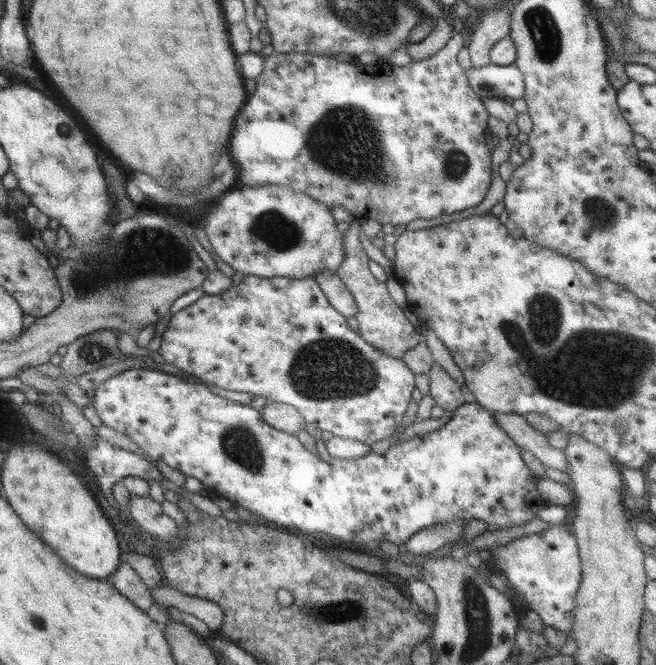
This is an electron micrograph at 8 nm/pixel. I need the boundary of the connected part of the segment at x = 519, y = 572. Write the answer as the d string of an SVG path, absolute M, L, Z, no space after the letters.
M553 525L490 550L493 566L475 568L475 571L511 601L517 616L521 619L525 612L534 610L543 625L564 633L570 630L581 580L581 560L571 530Z

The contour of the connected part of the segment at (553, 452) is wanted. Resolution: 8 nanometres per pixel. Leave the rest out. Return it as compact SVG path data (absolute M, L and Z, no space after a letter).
M499 412L495 413L494 417L503 432L519 449L533 454L542 465L565 473L565 468L567 468L565 453L562 450L552 448L548 444L546 436L535 430L525 420L525 417L519 416L519 414L499 414Z

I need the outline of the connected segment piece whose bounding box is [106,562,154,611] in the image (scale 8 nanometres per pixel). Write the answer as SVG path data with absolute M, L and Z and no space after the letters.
M119 562L117 570L106 581L142 611L147 611L149 606L154 604L150 588L139 579L126 562Z

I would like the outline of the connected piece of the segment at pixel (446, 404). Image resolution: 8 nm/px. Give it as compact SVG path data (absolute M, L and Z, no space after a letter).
M433 363L433 367L426 372L426 375L428 376L429 395L435 405L443 410L453 411L464 403L459 384L437 363Z

